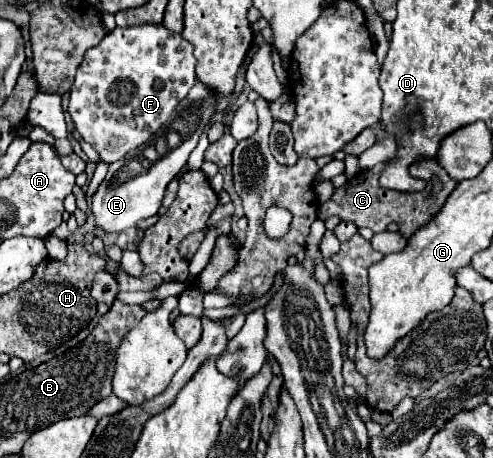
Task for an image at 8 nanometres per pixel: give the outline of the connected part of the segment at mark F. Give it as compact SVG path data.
M163 24L117 26L85 54L85 60L77 70L69 102L69 114L77 132L99 152L103 162L123 158L127 152L149 142L151 136L171 118L179 102L189 94L189 88L195 86L195 66L197 58L193 56L193 44L185 42L181 34L171 32Z

